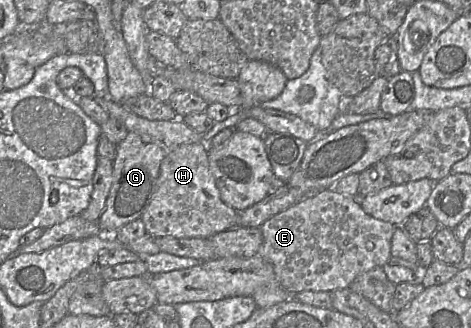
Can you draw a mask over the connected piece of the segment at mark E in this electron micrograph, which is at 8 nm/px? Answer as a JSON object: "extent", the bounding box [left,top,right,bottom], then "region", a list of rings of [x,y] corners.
{"extent":[259,188,395,294],"region":[[[333,188],[309,196],[265,221],[259,228],[263,235],[261,253],[273,266],[280,286],[290,294],[301,291],[335,291],[348,289],[362,273],[383,267],[391,259],[391,240],[395,225],[364,212],[355,196],[341,194]]]}

